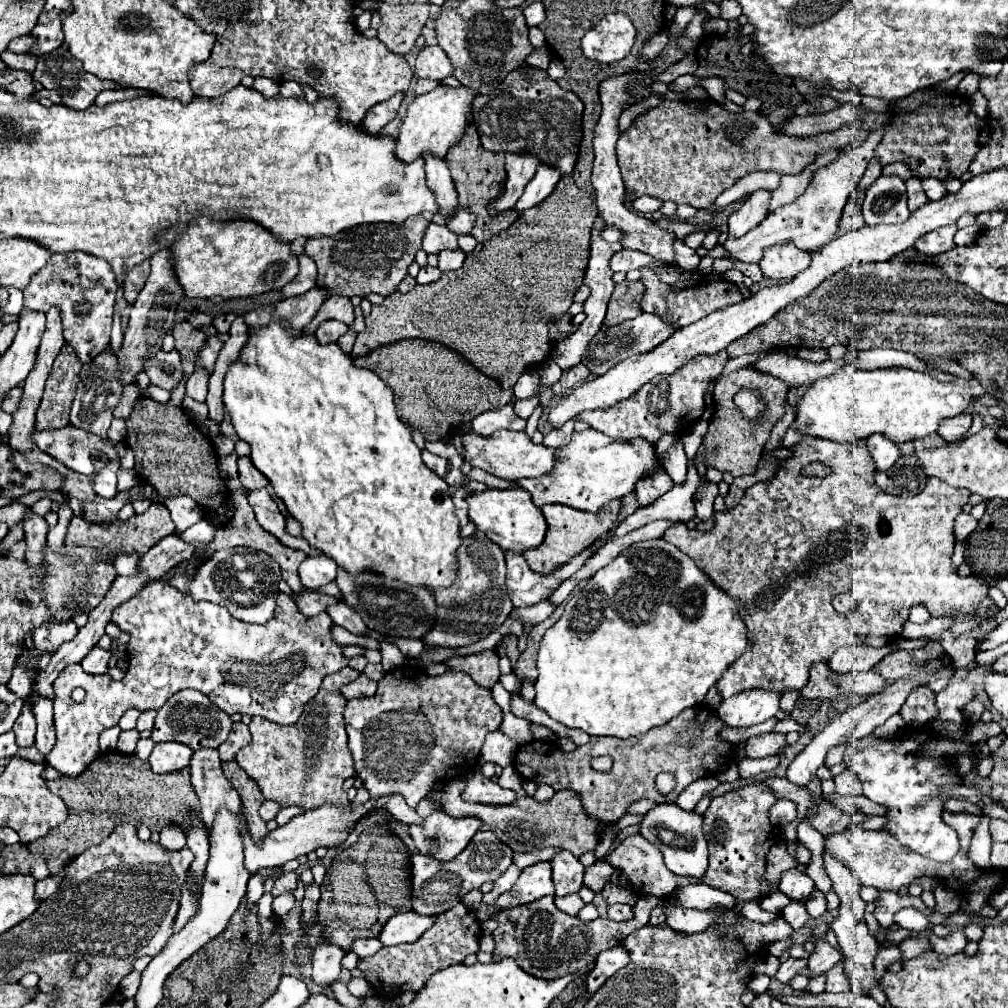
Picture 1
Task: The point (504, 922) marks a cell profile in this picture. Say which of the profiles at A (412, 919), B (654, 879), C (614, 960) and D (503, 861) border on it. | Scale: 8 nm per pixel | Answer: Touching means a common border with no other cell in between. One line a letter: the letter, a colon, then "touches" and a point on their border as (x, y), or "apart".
A: apart
B: touches (652, 896)
C: touches (607, 949)
D: apart

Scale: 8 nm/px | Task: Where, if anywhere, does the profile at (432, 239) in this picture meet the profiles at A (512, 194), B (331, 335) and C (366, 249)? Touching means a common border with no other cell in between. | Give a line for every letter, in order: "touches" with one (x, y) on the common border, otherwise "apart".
A: apart
B: apart
C: touches (424, 235)

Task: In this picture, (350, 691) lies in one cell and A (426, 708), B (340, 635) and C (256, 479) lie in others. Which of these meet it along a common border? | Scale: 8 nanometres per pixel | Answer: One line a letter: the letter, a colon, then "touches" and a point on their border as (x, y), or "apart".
A: touches (365, 696)
B: apart
C: apart

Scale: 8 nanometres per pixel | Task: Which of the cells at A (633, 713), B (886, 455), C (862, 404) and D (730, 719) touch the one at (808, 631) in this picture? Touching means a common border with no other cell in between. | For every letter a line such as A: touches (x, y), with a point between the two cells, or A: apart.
A: touches (723, 591)
B: touches (872, 459)
C: touches (823, 439)
D: touches (754, 689)

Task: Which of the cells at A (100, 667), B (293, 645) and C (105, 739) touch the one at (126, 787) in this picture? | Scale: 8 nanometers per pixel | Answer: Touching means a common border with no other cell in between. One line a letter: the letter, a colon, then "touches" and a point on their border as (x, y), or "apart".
A: apart
B: touches (82, 771)
C: touches (107, 752)

